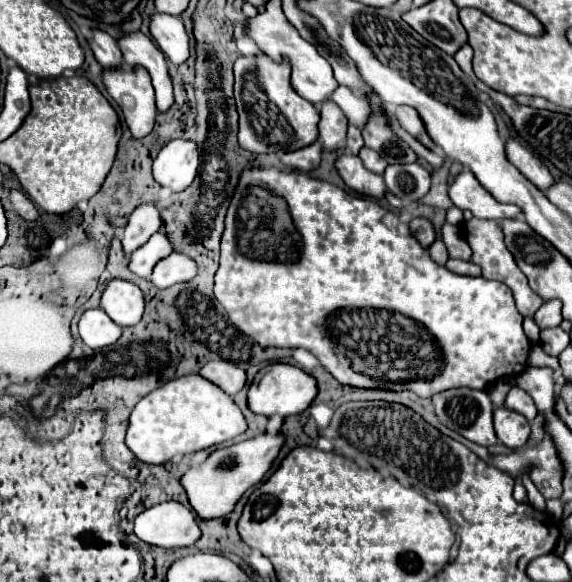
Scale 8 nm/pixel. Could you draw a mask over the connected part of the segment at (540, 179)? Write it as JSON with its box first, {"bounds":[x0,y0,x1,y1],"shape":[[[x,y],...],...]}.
{"bounds":[506,138,554,190],"shape":[[[512,138],[506,140],[506,158],[540,190],[546,190],[554,180],[554,176],[550,174],[542,158],[534,154],[530,148],[526,148],[524,144],[520,144],[518,140],[512,140]]]}

